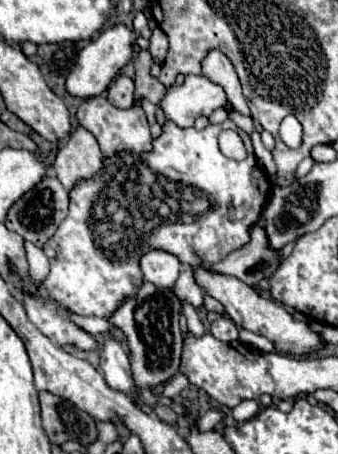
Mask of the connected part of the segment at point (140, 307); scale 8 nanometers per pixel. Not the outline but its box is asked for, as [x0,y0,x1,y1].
[110,282,184,388]

